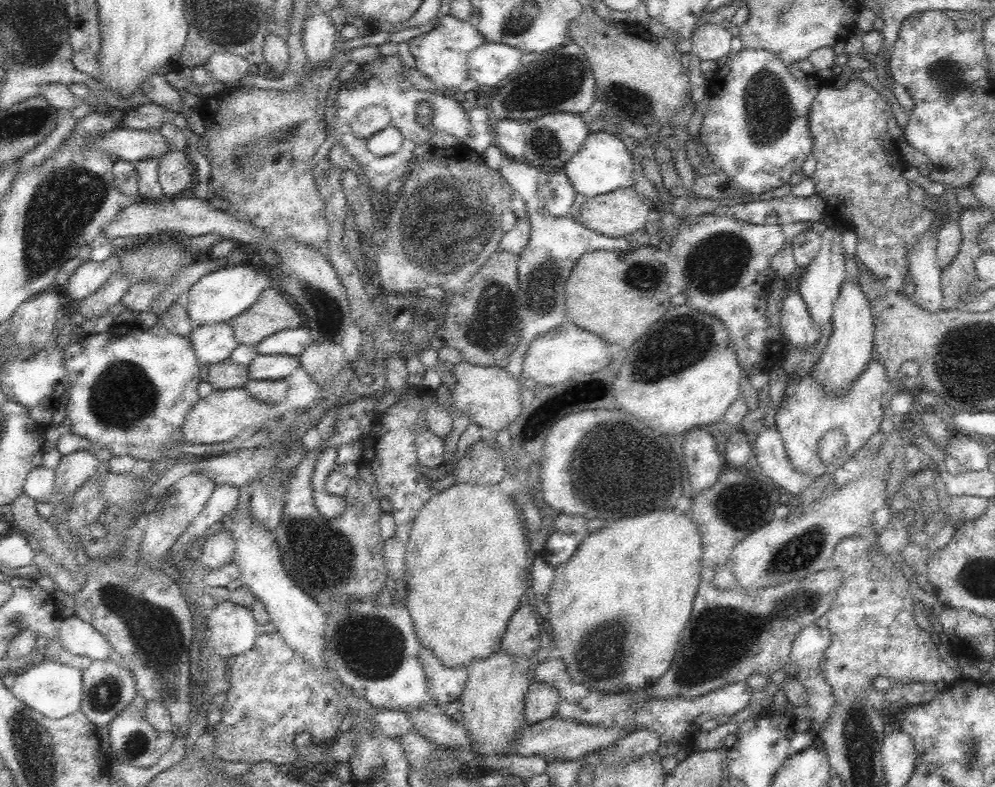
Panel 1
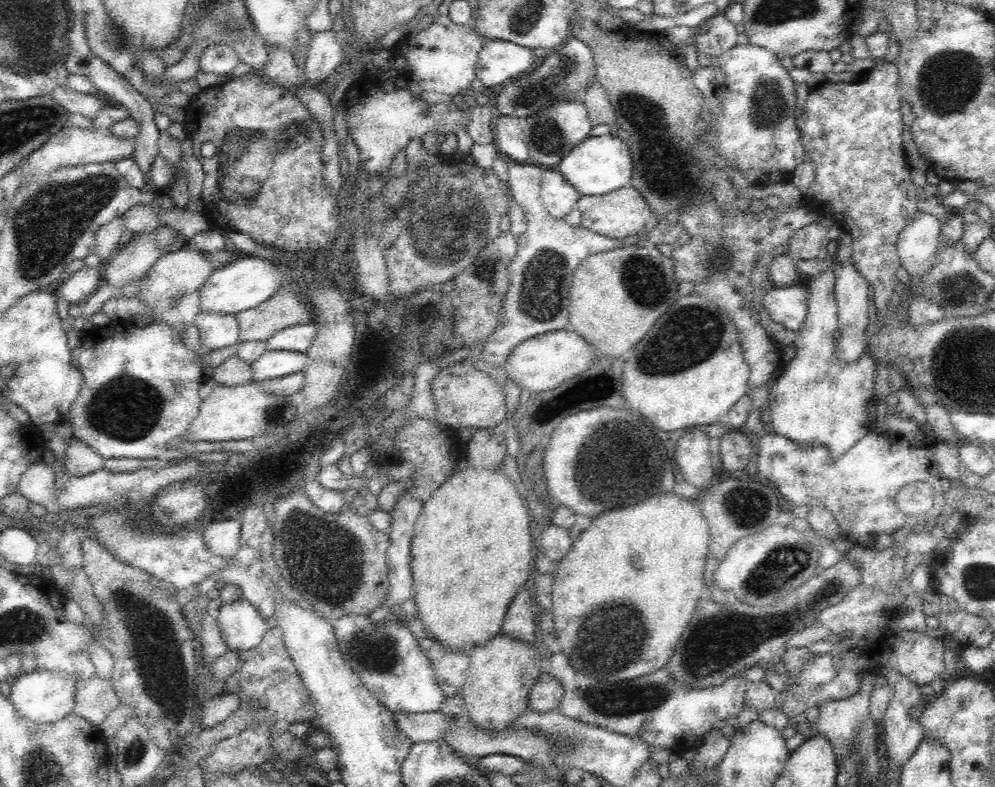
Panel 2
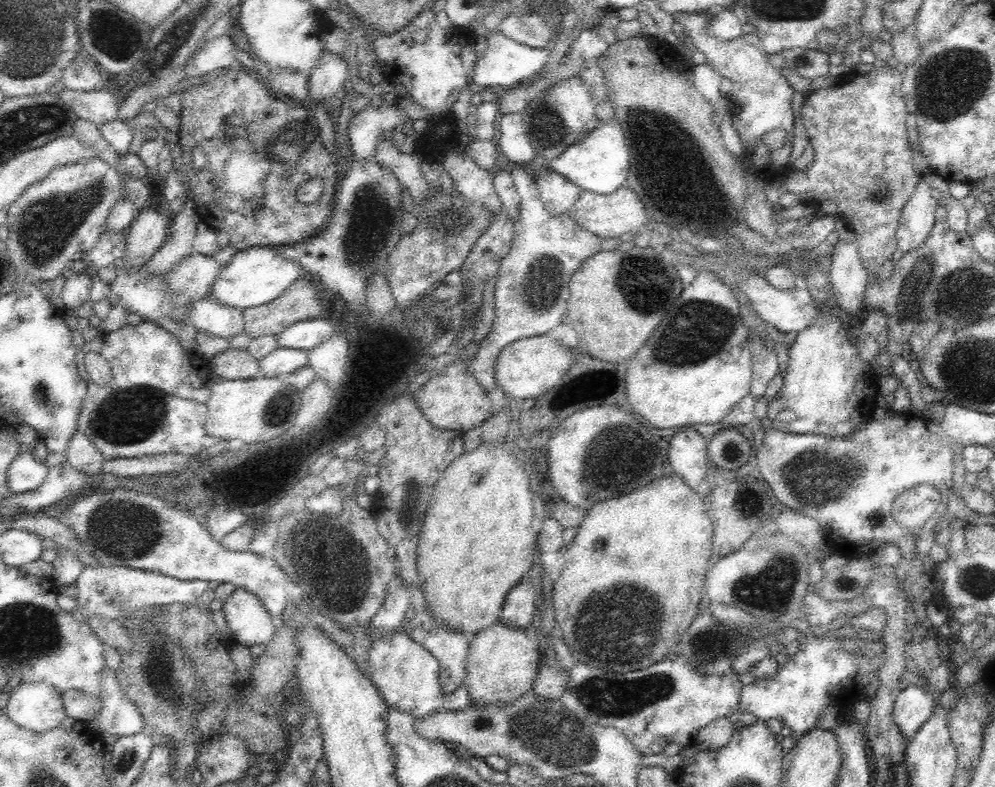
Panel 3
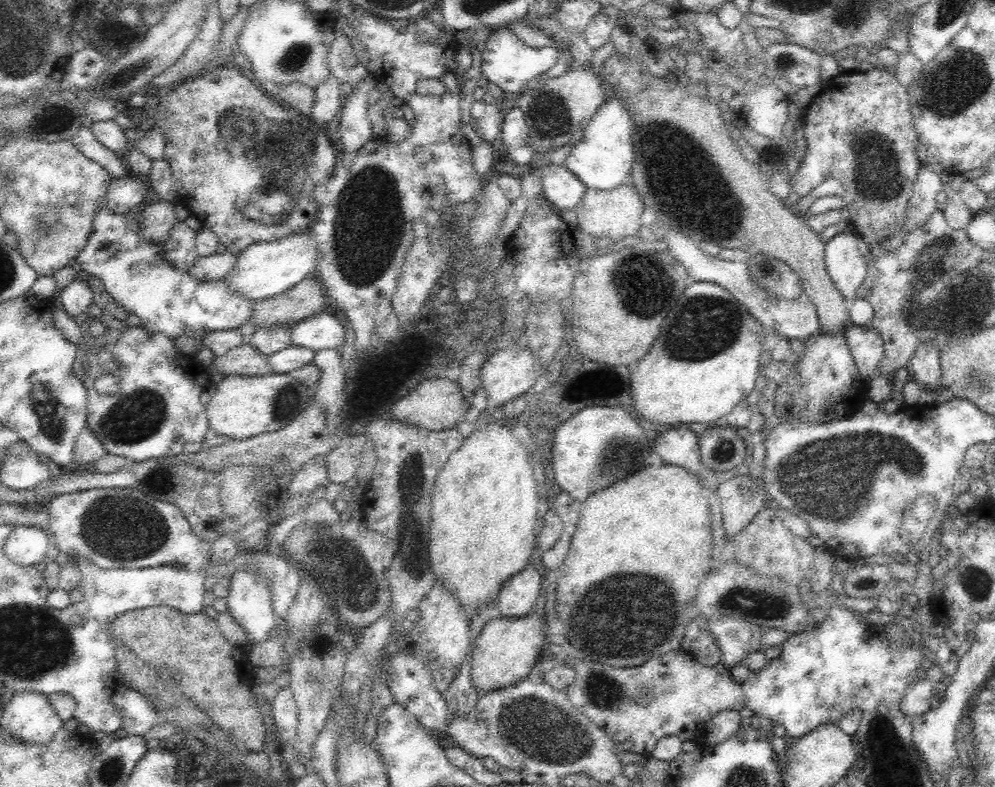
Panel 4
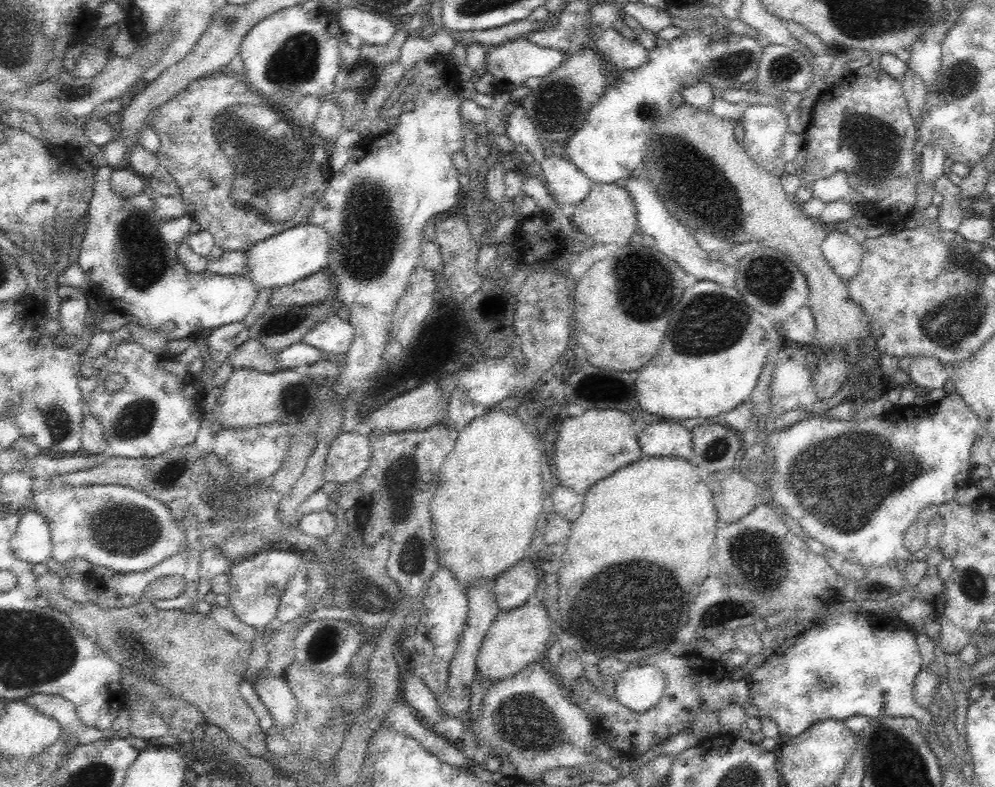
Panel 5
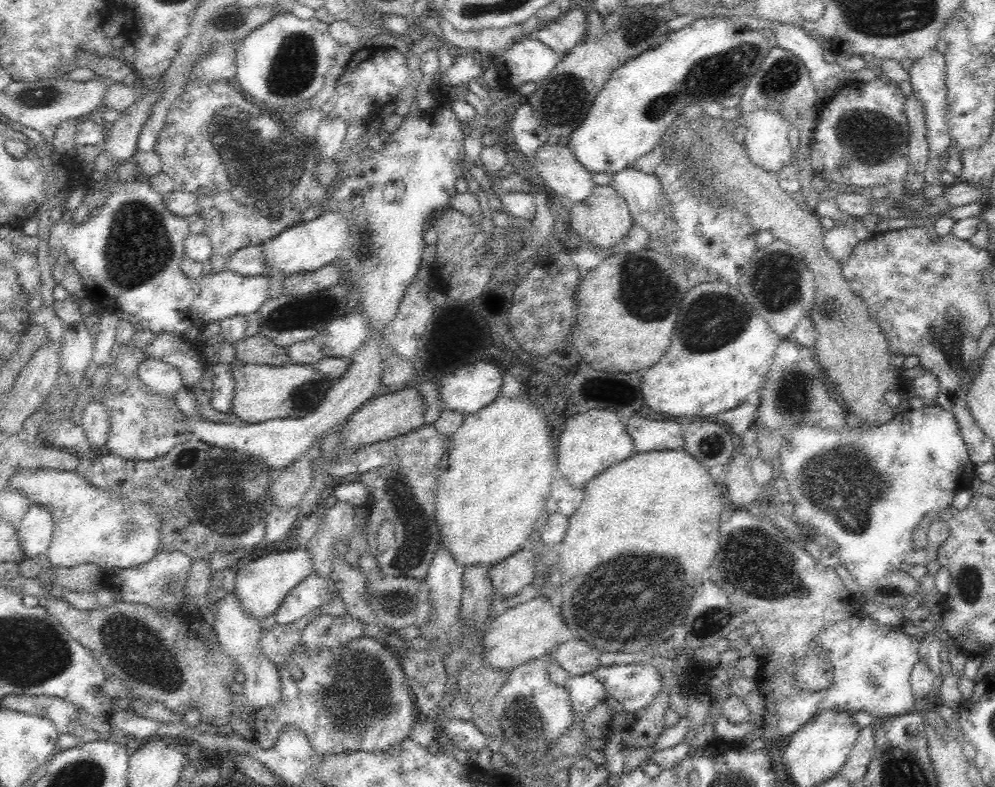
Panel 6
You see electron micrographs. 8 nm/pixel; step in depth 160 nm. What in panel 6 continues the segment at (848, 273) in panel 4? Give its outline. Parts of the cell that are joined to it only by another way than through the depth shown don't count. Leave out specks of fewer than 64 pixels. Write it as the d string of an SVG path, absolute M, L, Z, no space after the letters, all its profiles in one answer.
M843 215L841 220L837 221L832 228L825 230L823 236L827 253L841 263L852 254L854 246L858 244L858 238L850 220L852 221L854 218Z

